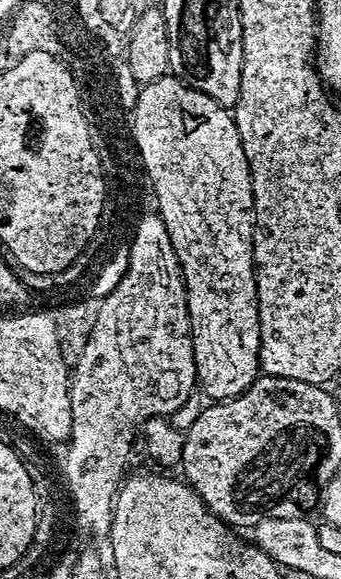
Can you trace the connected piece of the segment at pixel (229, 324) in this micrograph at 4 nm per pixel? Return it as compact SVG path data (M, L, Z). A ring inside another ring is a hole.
M165 76L145 82L140 86L137 104L130 110L132 130L130 137L144 163L144 170L152 181L152 191L160 211L160 218L166 224L166 232L170 236L170 244L174 244L176 259L180 262L180 272L184 276L184 291L188 294L188 323L192 329L192 351L196 365L196 381L199 389L204 389L203 397L208 400L237 398L250 384L261 377L260 368L260 301L256 299L256 268L252 264L252 231L254 229L254 207L252 204L252 173L246 160L246 152L242 148L242 140L238 136L235 117L225 107L210 96L198 92L188 83L175 76Z

